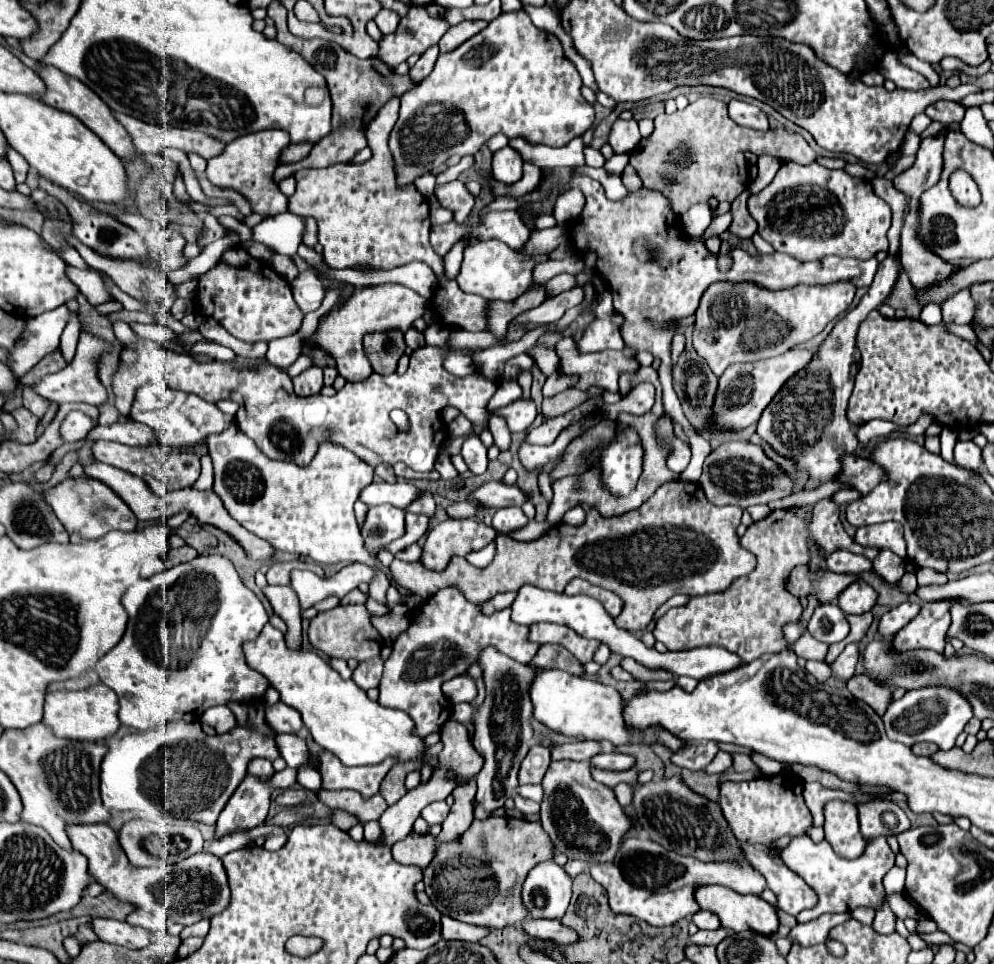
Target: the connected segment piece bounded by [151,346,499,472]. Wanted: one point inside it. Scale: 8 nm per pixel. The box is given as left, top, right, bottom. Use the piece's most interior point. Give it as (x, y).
(365, 428)

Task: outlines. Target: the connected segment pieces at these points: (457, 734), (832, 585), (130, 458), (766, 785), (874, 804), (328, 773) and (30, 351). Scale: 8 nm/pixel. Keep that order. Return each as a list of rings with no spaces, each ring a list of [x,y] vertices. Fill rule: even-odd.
[[[447,720],[441,728],[443,752],[437,756],[437,764],[447,766],[453,776],[461,776],[461,780],[471,780],[483,766],[483,758],[471,746],[467,728],[455,720]]]
[[[797,566],[791,570],[785,588],[797,598],[817,596],[819,604],[827,604],[839,598],[839,594],[859,578],[855,574],[835,574],[829,570],[813,572],[807,566]]]
[[[95,440],[93,446],[93,456],[97,462],[105,462],[109,466],[121,468],[141,480],[145,480],[145,484],[149,488],[153,488],[153,492],[157,492],[157,496],[167,496],[173,490],[181,490],[181,488],[189,488],[195,484],[195,480],[201,474],[201,464],[199,458],[189,452],[175,452],[171,448],[165,448],[163,444],[149,444],[149,446],[127,446],[127,444],[119,444],[119,442],[105,442],[105,440]]]
[[[791,772],[759,776],[751,782],[725,782],[719,806],[739,842],[769,844],[781,836],[803,836],[811,828],[811,812],[803,800],[803,780]]]
[[[871,800],[859,804],[859,824],[865,838],[897,836],[909,828],[907,814],[891,800]]]
[[[321,750],[317,754],[317,760],[319,760],[319,774],[323,778],[323,784],[321,784],[323,790],[349,788],[349,790],[361,792],[361,796],[365,798],[379,794],[379,786],[387,776],[389,768],[397,764],[397,760],[383,760],[381,764],[375,764],[375,766],[347,768],[329,750]]]
[[[59,306],[25,322],[23,338],[7,352],[5,362],[5,366],[13,372],[15,382],[19,382],[43,356],[59,348],[59,338],[69,314],[71,312],[65,306]]]

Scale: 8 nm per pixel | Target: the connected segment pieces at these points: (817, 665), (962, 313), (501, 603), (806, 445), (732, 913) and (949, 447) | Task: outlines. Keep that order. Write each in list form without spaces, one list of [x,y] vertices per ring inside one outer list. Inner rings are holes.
[[[809,660],[807,662],[807,666],[805,666],[819,682],[825,682],[825,680],[829,680],[831,676],[833,676],[833,672],[831,672],[831,668],[825,664],[825,662],[817,662],[817,660]]]
[[[965,288],[957,292],[953,298],[945,300],[941,304],[943,310],[943,322],[955,322],[955,324],[969,324],[975,318],[975,300],[971,298],[971,290]]]
[[[517,592],[497,594],[497,596],[493,596],[487,604],[483,604],[481,608],[483,608],[485,614],[491,614],[491,612],[497,612],[497,610],[501,610],[501,608],[505,608],[505,606],[511,606],[511,604],[513,604],[513,602],[511,602],[513,598],[517,598]]]
[[[885,258],[879,264],[877,276],[861,302],[833,326],[823,344],[813,352],[811,362],[785,382],[781,392],[777,392],[777,396],[771,400],[769,408],[765,408],[761,420],[757,422],[755,432],[779,456],[797,462],[799,470],[805,474],[803,490],[815,490],[827,482],[835,482],[843,470],[841,458],[847,454],[855,454],[857,450],[857,436],[845,416],[847,400],[853,390],[851,364],[855,362],[855,336],[865,316],[871,310],[879,308],[889,296],[891,288],[897,282],[897,276],[899,264]]]
[[[699,886],[695,890],[695,900],[701,906],[701,910],[709,910],[715,912],[721,918],[721,924],[725,928],[731,928],[735,932],[743,932],[743,930],[753,930],[765,936],[771,936],[777,932],[779,928],[779,918],[777,918],[777,910],[775,906],[771,906],[769,902],[765,902],[761,896],[753,896],[753,894],[737,894],[725,886]]]
[[[944,427],[939,435],[941,445],[940,455],[944,460],[954,465],[956,463],[954,461],[953,450],[958,440],[958,433],[957,430]]]

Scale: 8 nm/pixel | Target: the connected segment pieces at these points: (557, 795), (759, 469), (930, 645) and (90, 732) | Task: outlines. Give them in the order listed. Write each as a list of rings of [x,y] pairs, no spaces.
[[[573,760],[551,762],[543,778],[541,824],[559,852],[567,854],[571,860],[583,860],[587,864],[613,860],[625,832],[631,828],[631,820],[623,812],[613,790],[593,780],[589,762]]]
[[[725,442],[711,450],[711,454],[705,458],[699,486],[703,488],[711,504],[733,504],[739,508],[749,508],[753,504],[769,504],[773,500],[789,496],[793,488],[791,478],[785,476],[783,470],[775,462],[771,462],[759,446],[749,442]]]
[[[953,600],[923,604],[921,612],[905,628],[901,628],[901,632],[893,636],[893,642],[891,642],[893,650],[907,652],[907,650],[923,648],[923,650],[943,652],[947,628],[951,624],[951,618],[949,618],[951,604]]]
[[[103,682],[93,684],[85,690],[57,690],[49,692],[45,696],[45,716],[43,724],[47,724],[55,736],[59,738],[71,738],[71,740],[91,740],[91,742],[103,742],[105,738],[113,736],[121,722],[117,718],[119,700],[117,694],[105,686]]]

